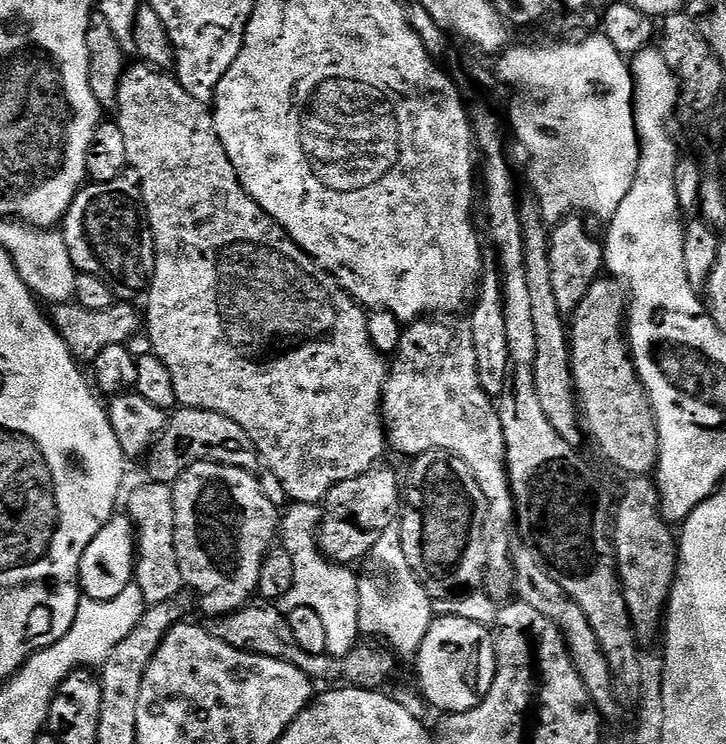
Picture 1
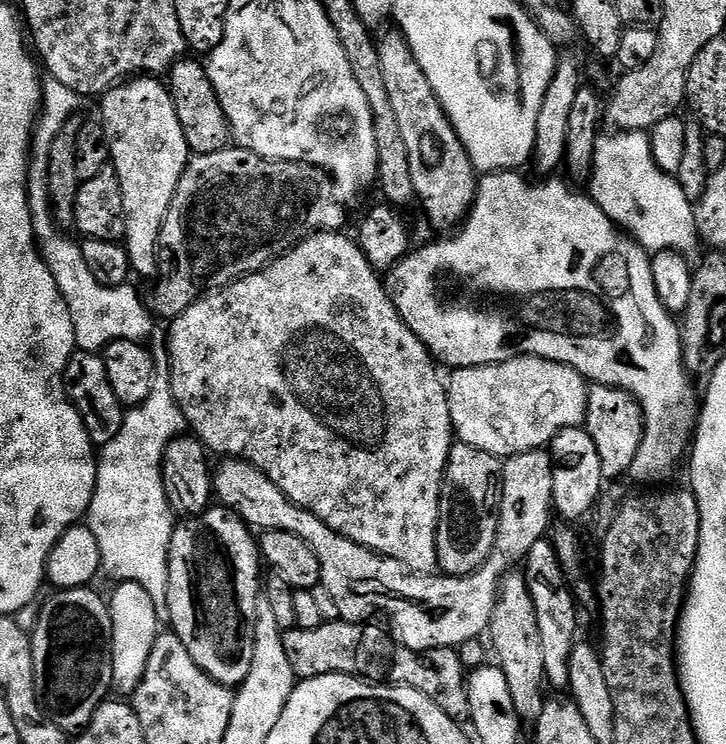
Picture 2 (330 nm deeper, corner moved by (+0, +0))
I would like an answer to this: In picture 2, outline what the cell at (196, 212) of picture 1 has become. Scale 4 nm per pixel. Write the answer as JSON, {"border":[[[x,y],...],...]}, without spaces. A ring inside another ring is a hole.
{"border":[[[343,231],[315,232],[313,236],[307,236],[295,248],[285,252],[282,256],[276,257],[262,271],[252,272],[248,276],[243,276],[240,280],[234,281],[233,284],[228,284],[222,290],[209,291],[207,294],[201,296],[199,300],[195,300],[183,314],[171,321],[169,328],[172,329],[168,332],[166,347],[168,349],[172,393],[182,410],[184,423],[190,429],[191,435],[195,436],[197,440],[201,440],[209,453],[216,454],[216,452],[224,452],[220,454],[228,458],[239,458],[248,464],[252,464],[258,470],[262,470],[262,474],[266,474],[266,478],[270,478],[270,482],[274,482],[274,486],[278,486],[278,490],[282,490],[282,494],[286,494],[286,498],[290,502],[294,502],[300,508],[305,508],[307,512],[314,514],[314,518],[322,518],[322,522],[326,522],[326,526],[330,526],[330,530],[334,530],[338,534],[342,534],[346,538],[358,542],[363,548],[368,548],[372,552],[379,552],[382,556],[389,556],[398,562],[402,562],[412,572],[432,574],[438,568],[436,562],[438,558],[436,535],[438,534],[438,522],[440,521],[440,491],[442,490],[442,482],[444,481],[444,471],[448,465],[448,455],[454,443],[450,406],[448,405],[448,389],[442,376],[440,380],[439,370],[441,371],[441,369],[438,367],[432,353],[429,352],[428,347],[418,338],[418,334],[414,334],[414,330],[410,330],[410,326],[406,326],[406,322],[400,317],[396,307],[393,306],[391,298],[388,297],[388,289],[385,281],[381,279],[376,269],[370,266],[370,262],[365,258],[364,251],[360,249],[359,243],[353,237],[351,240],[350,237],[344,235]]]}

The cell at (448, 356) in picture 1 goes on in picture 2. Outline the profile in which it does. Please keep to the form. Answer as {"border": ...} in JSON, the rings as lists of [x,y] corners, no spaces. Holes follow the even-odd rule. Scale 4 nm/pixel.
{"border":[[[391,30],[379,41],[380,57],[382,58],[382,74],[386,81],[386,91],[390,93],[390,106],[394,106],[394,118],[398,118],[398,130],[402,130],[402,142],[406,142],[406,154],[410,158],[410,178],[414,182],[414,190],[419,207],[424,207],[428,220],[436,228],[448,228],[444,230],[456,230],[463,225],[468,218],[468,211],[476,200],[478,187],[478,173],[472,165],[472,158],[464,148],[464,143],[458,138],[454,126],[449,122],[440,104],[440,99],[434,92],[434,86],[430,86],[430,78],[418,66],[410,46],[406,42],[404,33],[399,30]]]}

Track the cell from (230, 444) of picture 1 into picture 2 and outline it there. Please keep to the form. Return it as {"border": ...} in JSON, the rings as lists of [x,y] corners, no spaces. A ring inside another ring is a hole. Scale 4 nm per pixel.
{"border":[[[537,450],[507,457],[503,461],[504,481],[500,484],[500,521],[496,545],[488,561],[477,572],[471,572],[468,576],[412,572],[402,562],[389,556],[382,556],[379,552],[372,552],[368,548],[363,548],[358,542],[330,530],[330,526],[326,526],[322,518],[314,518],[314,514],[290,502],[286,494],[282,494],[282,490],[278,490],[278,486],[274,486],[274,482],[270,482],[270,478],[266,478],[266,474],[262,474],[262,470],[258,470],[252,464],[239,458],[224,458],[221,461],[220,465],[218,463],[215,465],[212,474],[212,491],[215,499],[223,507],[235,512],[253,530],[260,532],[282,530],[302,538],[302,542],[310,545],[318,558],[320,584],[330,594],[330,598],[334,598],[340,619],[368,622],[375,617],[372,616],[375,612],[385,612],[386,615],[392,616],[393,622],[396,623],[397,629],[395,628],[394,632],[396,639],[415,652],[429,652],[435,648],[459,649],[460,644],[468,644],[471,640],[478,639],[483,632],[485,635],[491,629],[496,601],[500,599],[501,580],[530,554],[530,546],[534,546],[534,542],[543,540],[549,535],[550,525],[554,520],[552,500],[554,463],[551,455],[547,451]]]}

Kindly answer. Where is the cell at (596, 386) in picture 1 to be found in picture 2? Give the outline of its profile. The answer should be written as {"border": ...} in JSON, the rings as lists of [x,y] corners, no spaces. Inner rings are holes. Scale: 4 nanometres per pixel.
{"border":[[[515,356],[501,364],[487,364],[486,366],[474,366],[473,368],[458,368],[451,373],[452,377],[447,377],[446,387],[448,389],[448,405],[450,406],[450,418],[452,419],[452,430],[455,439],[462,444],[469,444],[478,450],[486,450],[486,454],[494,454],[501,458],[517,456],[523,452],[534,452],[544,450],[551,445],[552,440],[560,432],[567,428],[579,428],[584,424],[584,419],[588,413],[588,389],[589,381],[579,376],[575,370],[565,364],[559,364],[546,358],[537,356]]]}

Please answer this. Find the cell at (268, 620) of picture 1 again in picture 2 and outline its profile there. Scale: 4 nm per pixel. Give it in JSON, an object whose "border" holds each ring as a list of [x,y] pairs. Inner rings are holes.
{"border":[[[333,620],[319,624],[314,630],[290,628],[284,633],[286,658],[294,666],[297,681],[318,678],[326,674],[359,676],[374,684],[391,684],[402,688],[416,688],[433,697],[436,705],[457,722],[471,721],[468,697],[469,673],[464,672],[464,660],[455,648],[435,648],[429,652],[415,652],[401,644],[391,631],[383,632],[376,622]]]}

